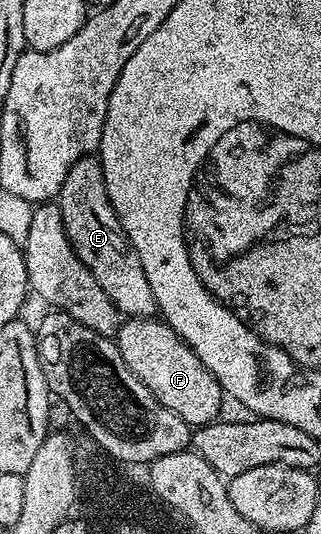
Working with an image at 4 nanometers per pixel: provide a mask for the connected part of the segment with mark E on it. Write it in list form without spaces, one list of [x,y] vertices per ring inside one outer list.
[[[96,154],[85,155],[67,173],[61,191],[55,200],[63,213],[63,229],[83,265],[99,281],[103,293],[117,306],[125,317],[153,317],[158,314],[155,293],[151,293],[151,281],[143,273],[143,265],[125,236],[123,225],[115,213],[105,188],[105,178],[100,158]]]

